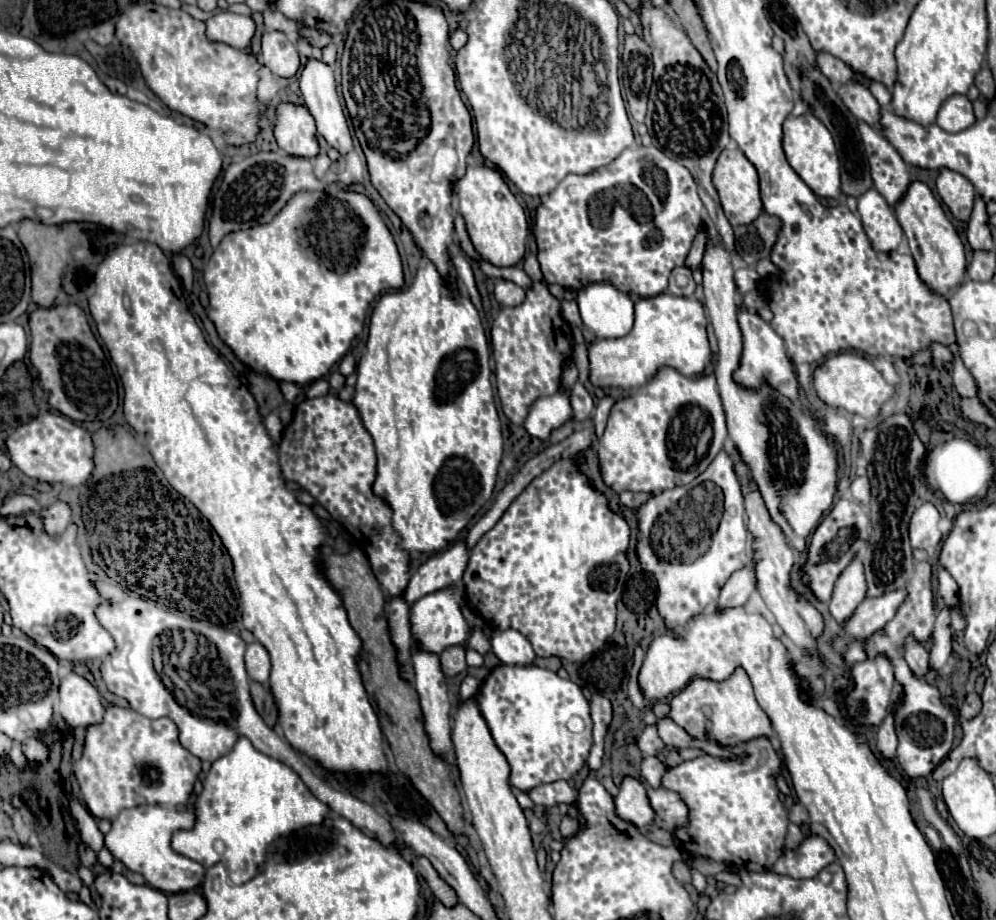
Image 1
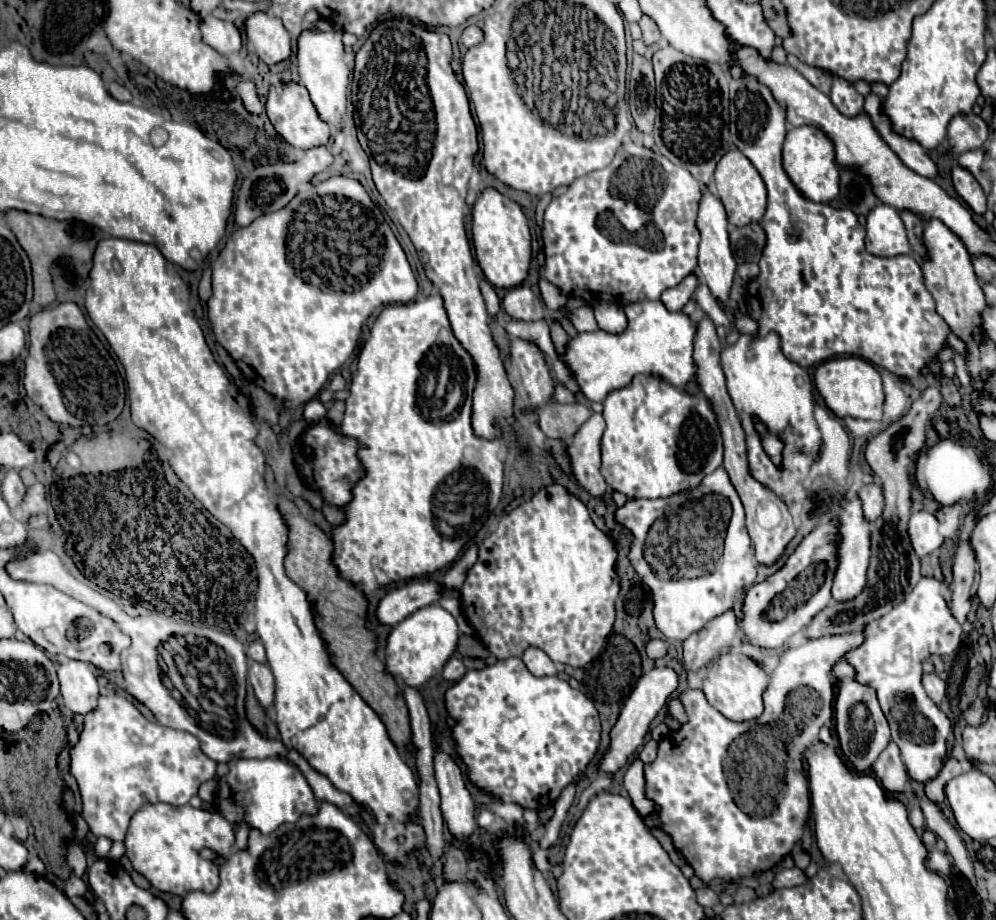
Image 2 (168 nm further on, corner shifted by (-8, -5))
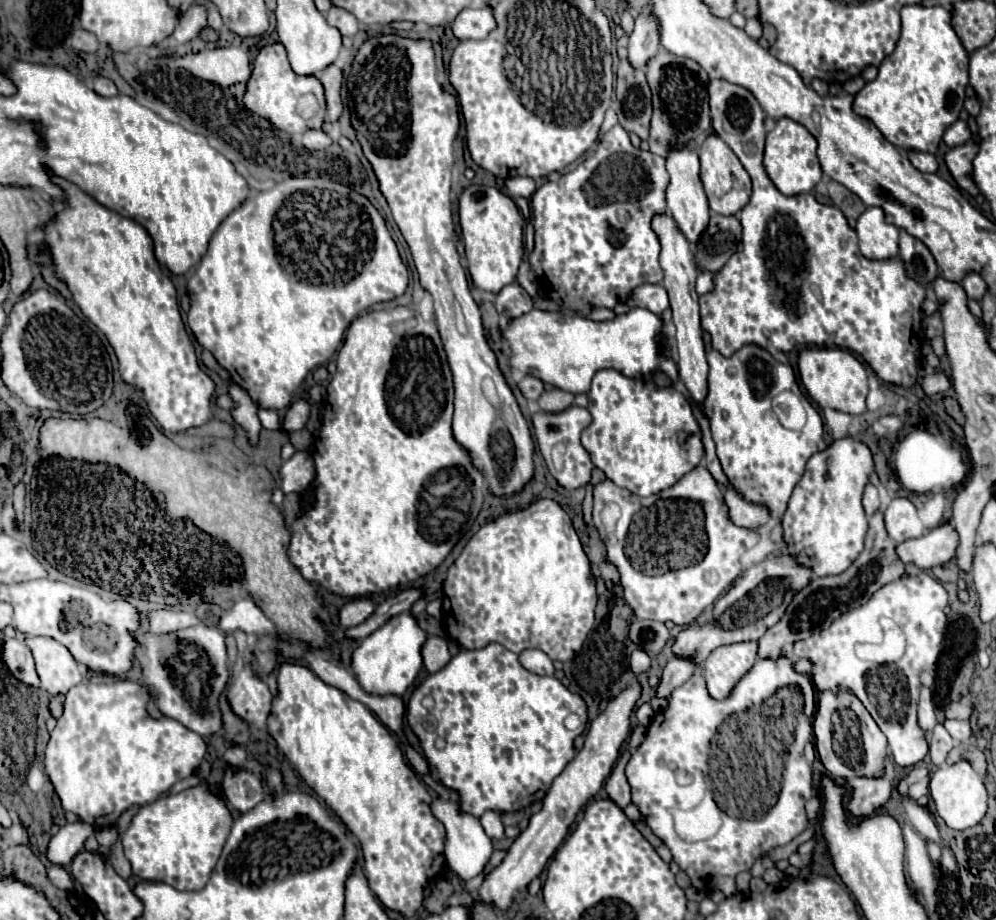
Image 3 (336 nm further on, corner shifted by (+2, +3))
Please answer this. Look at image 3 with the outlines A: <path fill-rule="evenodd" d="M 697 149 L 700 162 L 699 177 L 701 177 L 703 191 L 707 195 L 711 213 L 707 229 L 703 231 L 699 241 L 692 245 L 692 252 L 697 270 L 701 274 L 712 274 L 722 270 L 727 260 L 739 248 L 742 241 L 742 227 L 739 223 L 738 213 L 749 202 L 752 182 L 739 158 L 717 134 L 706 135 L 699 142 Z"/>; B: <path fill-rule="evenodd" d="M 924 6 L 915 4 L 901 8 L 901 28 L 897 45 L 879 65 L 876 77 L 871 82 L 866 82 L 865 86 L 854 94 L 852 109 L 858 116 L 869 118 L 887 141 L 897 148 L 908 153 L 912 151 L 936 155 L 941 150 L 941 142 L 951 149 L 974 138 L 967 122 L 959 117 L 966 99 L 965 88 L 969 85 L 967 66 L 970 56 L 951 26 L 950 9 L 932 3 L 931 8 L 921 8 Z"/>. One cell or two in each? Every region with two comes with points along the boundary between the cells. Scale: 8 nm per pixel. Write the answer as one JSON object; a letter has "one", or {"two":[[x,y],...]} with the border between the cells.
{"A":{"two":[[711,212],[723,215],[737,215]]},"B":{"two":[[960,119],[953,122],[942,133],[942,141]]}}

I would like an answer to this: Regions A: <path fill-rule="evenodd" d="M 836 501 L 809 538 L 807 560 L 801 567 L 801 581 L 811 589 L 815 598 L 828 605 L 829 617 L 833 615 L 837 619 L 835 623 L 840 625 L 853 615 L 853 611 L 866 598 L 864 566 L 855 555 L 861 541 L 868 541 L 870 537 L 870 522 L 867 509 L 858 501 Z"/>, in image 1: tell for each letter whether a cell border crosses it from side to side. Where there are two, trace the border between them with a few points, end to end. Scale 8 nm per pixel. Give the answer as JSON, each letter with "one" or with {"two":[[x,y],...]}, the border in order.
{"A":{"two":[[854,556],[840,571],[834,581],[830,597],[826,603]]}}

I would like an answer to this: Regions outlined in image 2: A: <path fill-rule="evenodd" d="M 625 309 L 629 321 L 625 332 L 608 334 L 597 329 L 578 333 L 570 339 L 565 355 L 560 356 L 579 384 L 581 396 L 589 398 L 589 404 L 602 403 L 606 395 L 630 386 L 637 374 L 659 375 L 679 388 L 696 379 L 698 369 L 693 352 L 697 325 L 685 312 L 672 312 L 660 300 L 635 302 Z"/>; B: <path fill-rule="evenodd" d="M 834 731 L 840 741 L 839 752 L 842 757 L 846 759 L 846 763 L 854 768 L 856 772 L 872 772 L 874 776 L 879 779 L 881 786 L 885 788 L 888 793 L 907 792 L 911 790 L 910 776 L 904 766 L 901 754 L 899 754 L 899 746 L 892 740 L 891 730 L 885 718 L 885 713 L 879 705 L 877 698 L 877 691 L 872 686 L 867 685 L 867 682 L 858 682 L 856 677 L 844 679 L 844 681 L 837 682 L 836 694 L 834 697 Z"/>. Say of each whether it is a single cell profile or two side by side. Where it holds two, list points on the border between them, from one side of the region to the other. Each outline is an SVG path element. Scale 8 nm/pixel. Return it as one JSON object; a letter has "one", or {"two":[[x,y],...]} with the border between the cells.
{"A":"one","B":{"two":[[891,740],[872,763],[871,771]]}}

